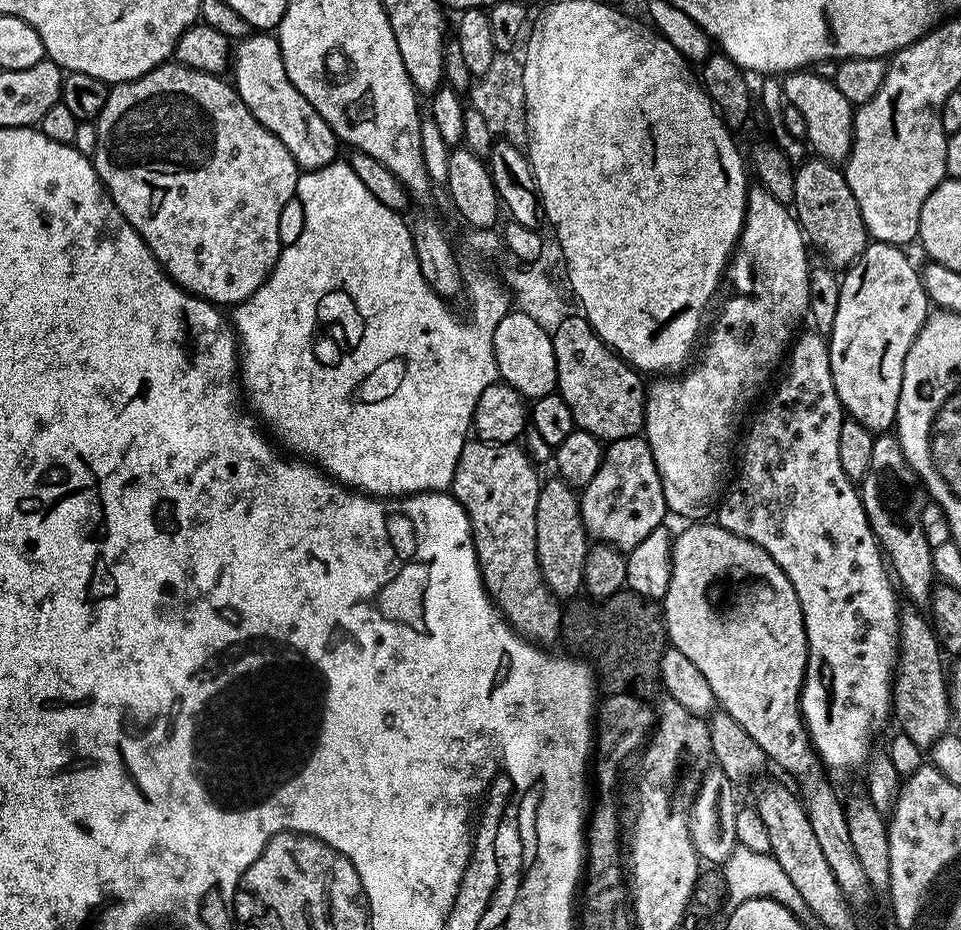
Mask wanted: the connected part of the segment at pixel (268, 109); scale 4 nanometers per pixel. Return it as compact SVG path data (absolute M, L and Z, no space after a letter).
M249 34L239 41L230 52L231 72L231 83L242 102L246 102L250 114L254 114L254 118L258 118L258 122L266 126L266 130L270 130L270 134L274 134L274 138L286 146L286 150L290 150L297 168L313 172L337 159L336 136L322 114L318 114L318 110L314 110L314 106L310 106L310 102L298 94L294 82L290 82L282 62L280 41L275 35Z

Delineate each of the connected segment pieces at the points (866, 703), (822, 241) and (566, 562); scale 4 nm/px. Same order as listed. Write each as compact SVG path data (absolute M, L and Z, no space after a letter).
M815 330L797 335L786 356L788 373L784 381L776 388L776 393L764 404L764 409L752 420L752 429L744 440L744 453L738 456L738 471L730 484L730 491L719 501L718 523L721 528L730 530L766 550L780 569L790 578L794 590L798 594L800 609L804 615L804 629L808 635L808 665L804 675L804 685L800 691L800 713L804 715L804 725L808 728L808 736L821 765L824 764L832 772L852 772L855 768L863 769L873 755L872 739L876 736L876 727L884 719L893 715L892 682L896 674L896 658L900 647L900 613L902 605L896 601L897 589L893 577L886 567L886 557L881 549L880 541L872 532L864 503L860 500L857 485L842 470L842 458L838 458L838 434L842 430L842 422L846 413L840 406L840 399L834 390L834 378L830 370L830 354L827 339Z
M808 158L800 167L796 168L794 178L794 215L800 222L800 229L804 231L805 237L813 245L820 247L820 252L825 256L827 263L833 269L847 269L858 259L870 243L870 237L866 226L862 222L862 210L858 210L858 202L846 182L843 171L833 161L819 158Z
M559 478L545 479L540 486L536 507L536 553L542 578L557 597L572 598L583 589L586 554L590 535L584 528L577 489Z

